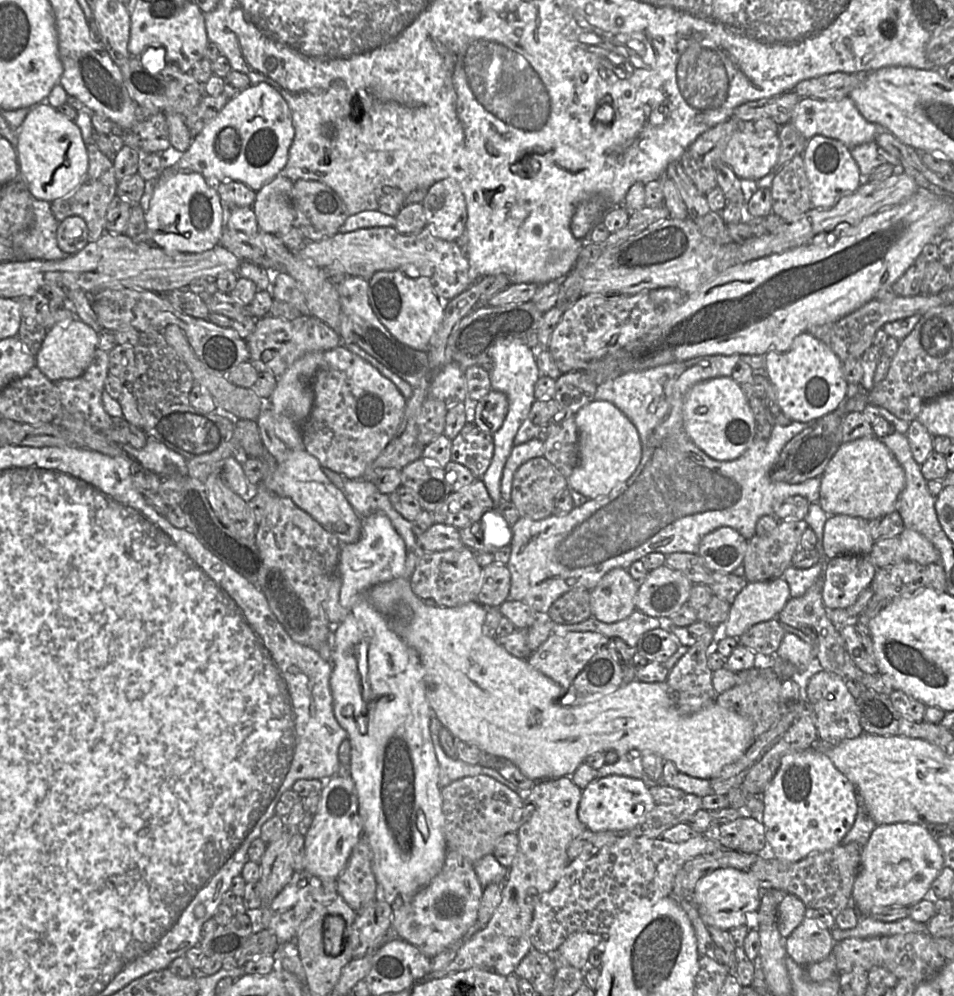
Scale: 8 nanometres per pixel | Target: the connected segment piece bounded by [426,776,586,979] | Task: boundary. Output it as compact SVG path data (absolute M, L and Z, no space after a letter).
M569 776L536 782L527 792L525 800L527 816L516 832L519 839L518 852L509 868L500 905L484 928L459 943L455 959L444 969L433 973L430 972L426 979L442 978L469 969L484 970L504 977L514 974L518 964L532 950L529 929L535 907L542 896L554 888L571 862L567 855L570 843L586 830L585 825L578 818L578 806L581 796L582 789Z

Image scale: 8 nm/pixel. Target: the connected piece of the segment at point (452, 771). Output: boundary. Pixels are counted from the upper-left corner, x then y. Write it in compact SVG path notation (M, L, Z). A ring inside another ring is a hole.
M435 715L432 716L430 720L430 733L434 752L439 765L439 786L441 789L458 779L483 774L496 779L516 793L520 793L521 789L506 780L498 771L479 764L470 765L459 759L449 757L440 744L439 732L441 727L442 724L438 717Z

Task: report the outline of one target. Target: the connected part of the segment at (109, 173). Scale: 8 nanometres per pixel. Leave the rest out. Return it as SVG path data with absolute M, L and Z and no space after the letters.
M94 142L86 145L88 155L88 169L77 188L66 196L51 202L54 217L61 222L69 216L80 216L84 219L88 229L88 242L99 239L105 230L105 220L108 207L116 196L117 179L113 167L113 159L105 156Z

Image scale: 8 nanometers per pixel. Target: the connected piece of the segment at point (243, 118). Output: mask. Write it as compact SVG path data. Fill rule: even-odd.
M266 82L248 86L239 94L229 99L221 111L210 120L204 128L192 139L188 149L178 161L179 172L198 172L204 178L215 177L220 181L234 180L246 184L255 192L264 185L270 183L276 176L282 174L282 170L287 164L289 150L294 140L294 126L292 113L288 103L280 92ZM226 127L233 128L238 134L238 145L228 137L223 137L219 141L225 144L227 150L221 153L232 153L231 159L225 159L220 155L217 148L217 136Z

